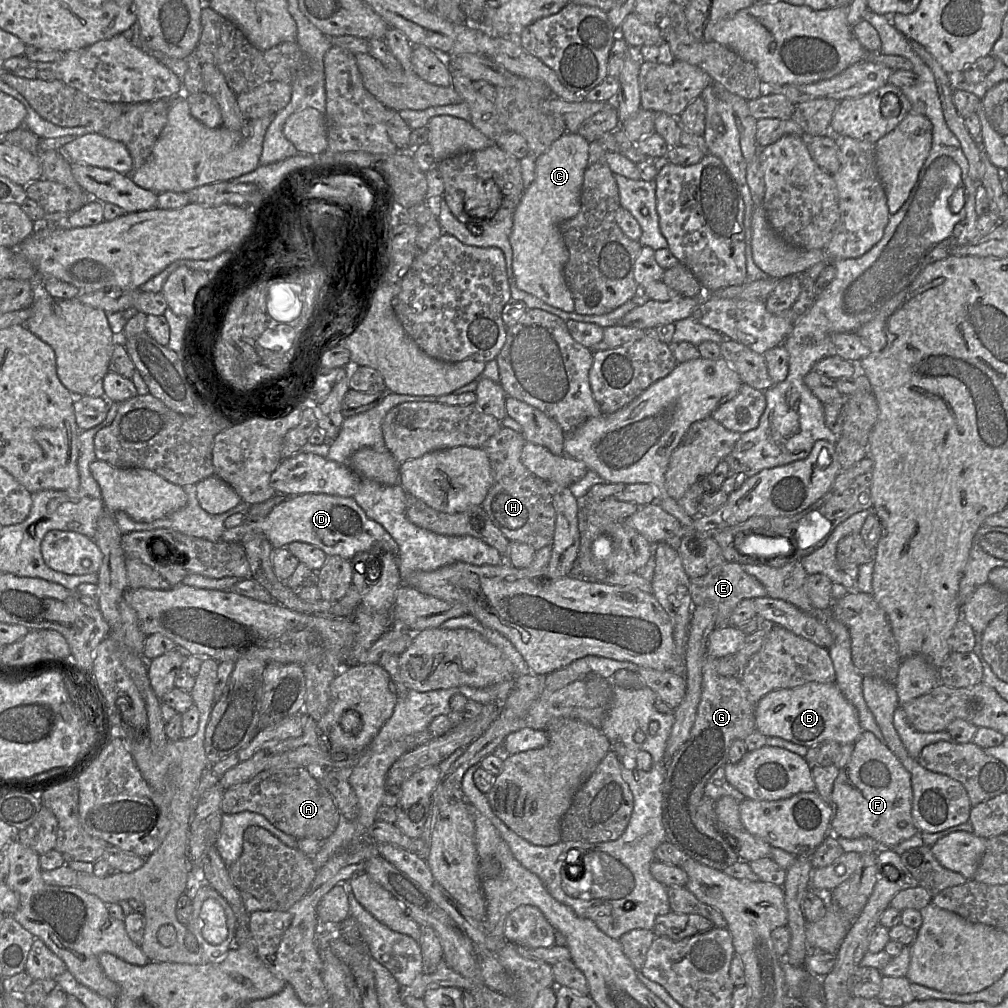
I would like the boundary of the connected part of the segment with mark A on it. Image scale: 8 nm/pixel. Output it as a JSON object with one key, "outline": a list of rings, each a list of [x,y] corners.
{"outline":[[[306,767],[263,771],[224,791],[223,814],[251,811],[265,816],[276,828],[295,838],[324,840],[335,830],[340,813],[330,794]]]}

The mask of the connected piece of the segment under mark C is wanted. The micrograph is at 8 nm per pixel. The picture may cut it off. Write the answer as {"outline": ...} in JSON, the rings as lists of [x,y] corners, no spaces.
{"outline":[[[565,132],[545,153],[537,156],[534,180],[525,189],[514,212],[510,234],[513,249],[512,271],[516,286],[566,312],[574,311],[574,300],[564,276],[569,251],[559,225],[580,211],[589,143],[579,133]]]}

